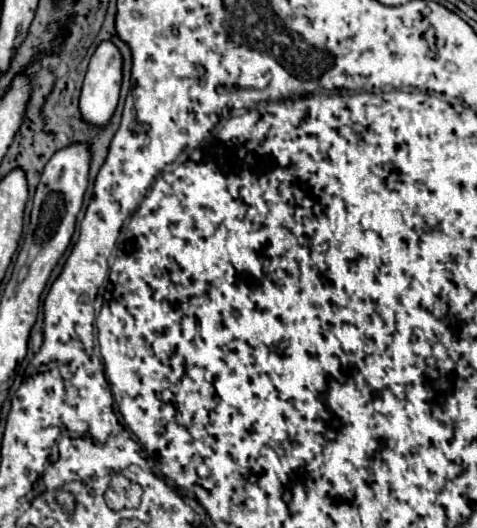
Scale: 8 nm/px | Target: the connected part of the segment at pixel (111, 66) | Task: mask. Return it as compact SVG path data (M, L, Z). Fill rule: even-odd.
M102 41L90 63L88 63L88 71L86 71L86 79L84 79L84 85L82 85L82 95L80 95L80 111L82 111L82 117L92 123L92 125L98 125L98 127L104 127L116 105L118 105L118 93L120 93L120 85L122 85L122 53L118 51L118 47L112 43L112 41Z

